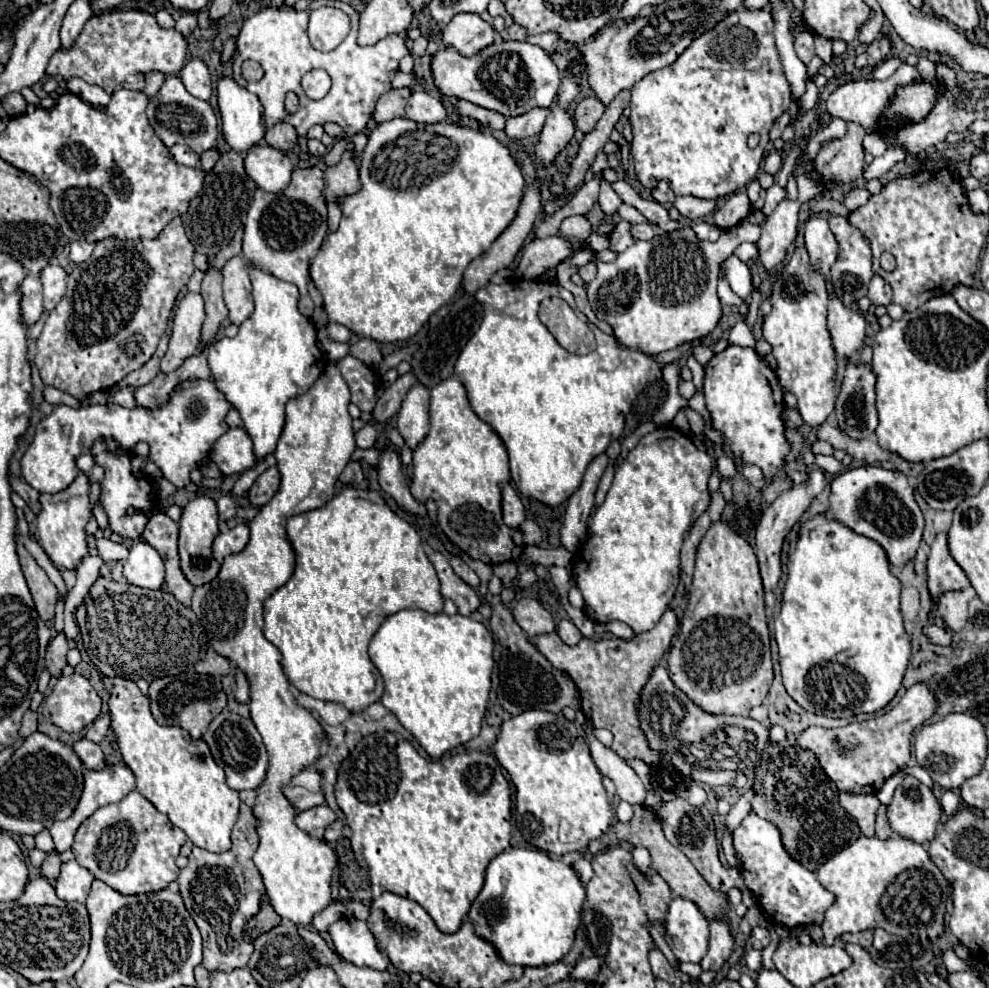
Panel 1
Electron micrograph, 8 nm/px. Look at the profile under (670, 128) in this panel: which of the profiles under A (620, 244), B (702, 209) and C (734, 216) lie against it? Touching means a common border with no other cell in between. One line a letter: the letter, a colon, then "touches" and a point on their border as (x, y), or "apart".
A: apart
B: touches (698, 197)
C: touches (731, 194)

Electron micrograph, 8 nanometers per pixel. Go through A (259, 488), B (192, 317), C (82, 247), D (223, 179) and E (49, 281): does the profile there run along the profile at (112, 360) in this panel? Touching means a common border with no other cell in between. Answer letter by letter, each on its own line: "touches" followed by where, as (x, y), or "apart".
A: apart
B: touches (176, 304)
C: touches (85, 260)
D: touches (187, 235)
E: touches (63, 295)

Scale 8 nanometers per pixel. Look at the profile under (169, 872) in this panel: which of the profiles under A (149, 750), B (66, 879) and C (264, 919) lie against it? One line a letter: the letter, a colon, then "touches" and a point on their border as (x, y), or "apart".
A: touches (162, 813)
B: touches (85, 868)
C: apart

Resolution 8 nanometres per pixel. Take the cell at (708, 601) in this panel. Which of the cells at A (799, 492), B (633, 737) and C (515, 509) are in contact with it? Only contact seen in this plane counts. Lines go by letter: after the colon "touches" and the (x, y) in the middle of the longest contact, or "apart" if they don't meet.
A: touches (758, 569)
B: touches (674, 637)
C: apart

